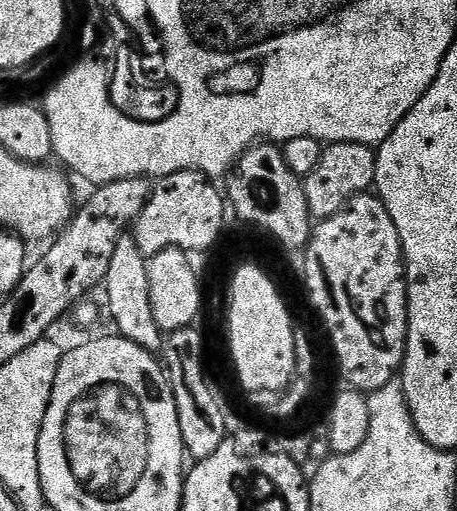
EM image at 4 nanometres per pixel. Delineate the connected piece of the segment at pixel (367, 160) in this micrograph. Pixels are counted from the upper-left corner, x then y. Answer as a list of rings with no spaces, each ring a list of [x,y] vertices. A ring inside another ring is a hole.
[[[332,143],[322,148],[319,163],[304,176],[304,193],[308,197],[311,220],[321,221],[340,213],[357,195],[374,187],[376,151],[365,143]]]

